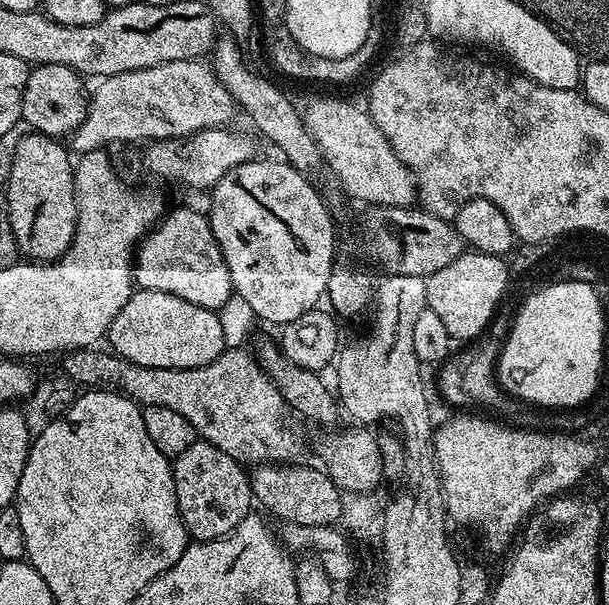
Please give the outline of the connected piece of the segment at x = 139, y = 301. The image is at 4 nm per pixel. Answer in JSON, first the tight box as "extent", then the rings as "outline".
{"extent":[109,289,227,369],"outline":[[[138,289],[110,324],[109,348],[140,367],[191,369],[207,365],[227,348],[219,314],[164,291]]]}

